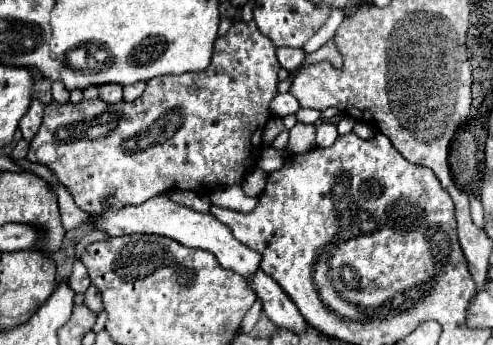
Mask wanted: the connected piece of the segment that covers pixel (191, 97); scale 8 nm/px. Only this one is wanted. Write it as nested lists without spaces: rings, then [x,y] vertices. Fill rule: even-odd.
[[[253,21],[249,23],[235,23],[231,25],[231,29],[227,31],[227,35],[223,37],[217,37],[215,41],[215,51],[213,51],[213,59],[211,59],[211,65],[209,69],[201,71],[201,73],[183,73],[183,75],[167,75],[167,77],[157,77],[153,81],[147,83],[147,89],[143,91],[143,95],[133,101],[133,103],[117,103],[117,105],[111,105],[111,103],[105,103],[101,99],[95,99],[95,101],[81,101],[79,105],[73,105],[73,103],[65,103],[65,105],[59,105],[59,103],[49,103],[45,107],[45,115],[43,115],[43,125],[39,129],[39,133],[35,135],[35,139],[31,141],[31,147],[29,147],[29,153],[27,153],[27,159],[31,163],[39,163],[37,159],[37,149],[51,143],[57,151],[57,159],[51,161],[51,163],[45,163],[53,173],[55,177],[59,179],[59,183],[71,193],[71,197],[75,199],[77,207],[81,207],[83,211],[101,211],[101,199],[109,199],[111,203],[115,203],[117,207],[123,207],[125,203],[127,205],[139,205],[147,199],[151,199],[153,195],[159,195],[167,189],[191,189],[191,191],[197,191],[197,193],[209,193],[211,189],[217,189],[217,187],[227,187],[227,185],[233,185],[235,181],[241,181],[257,163],[257,157],[261,153],[261,135],[263,135],[263,129],[265,129],[265,123],[269,121],[269,103],[271,99],[277,95],[277,73],[279,73],[281,65],[275,57],[275,47],[273,43],[261,35],[261,31],[257,29],[257,25]],[[231,37],[247,37],[247,41],[243,43],[243,47],[237,47],[237,43],[231,41]]]

